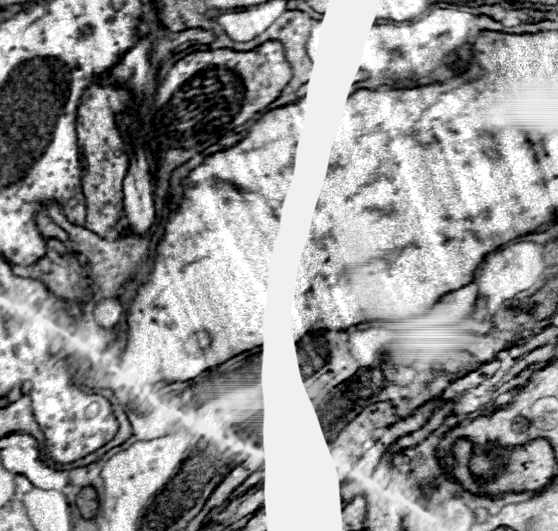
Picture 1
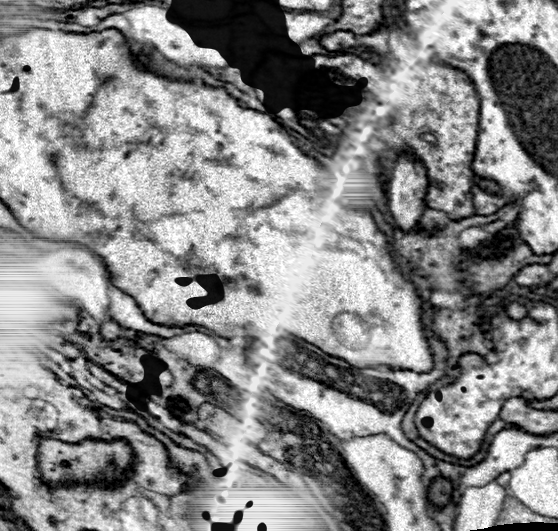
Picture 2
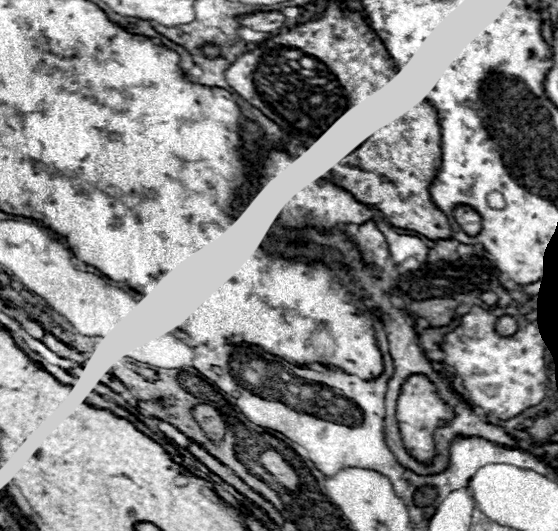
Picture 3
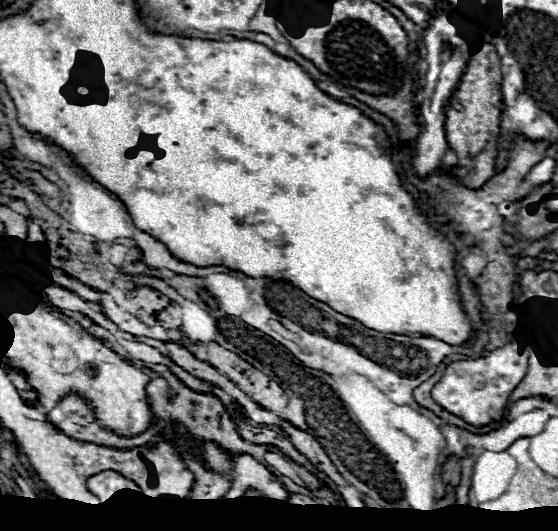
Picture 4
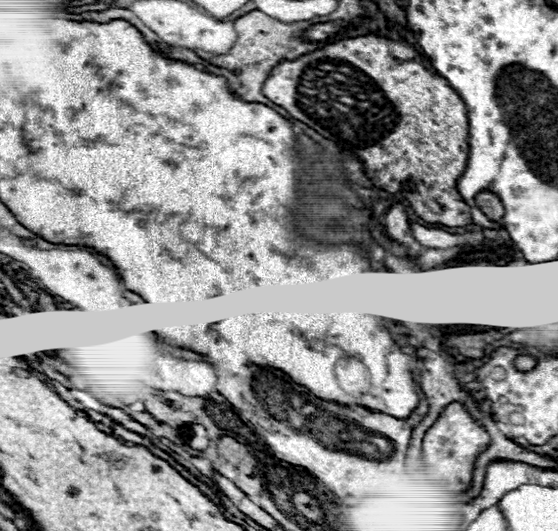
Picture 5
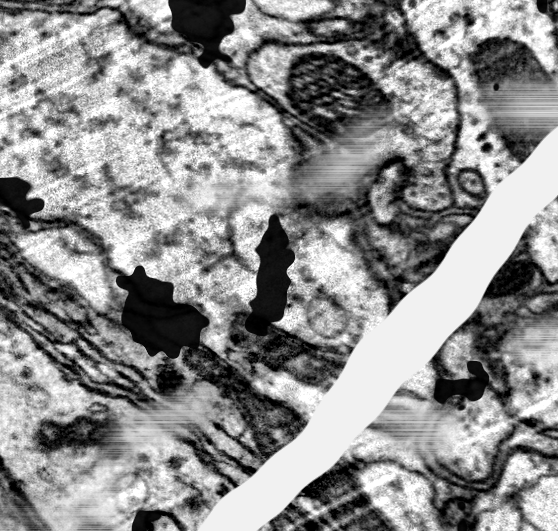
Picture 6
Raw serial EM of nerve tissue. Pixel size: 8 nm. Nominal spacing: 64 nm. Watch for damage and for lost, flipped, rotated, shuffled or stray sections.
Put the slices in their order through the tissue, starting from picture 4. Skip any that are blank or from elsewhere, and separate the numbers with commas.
4, 1, 2, 6, 5, 3

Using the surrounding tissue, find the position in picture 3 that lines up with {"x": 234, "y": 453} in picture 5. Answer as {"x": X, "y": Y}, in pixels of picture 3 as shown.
{"x": 202, "y": 416}

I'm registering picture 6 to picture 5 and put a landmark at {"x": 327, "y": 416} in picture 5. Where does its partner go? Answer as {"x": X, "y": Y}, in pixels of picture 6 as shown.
{"x": 303, "y": 354}

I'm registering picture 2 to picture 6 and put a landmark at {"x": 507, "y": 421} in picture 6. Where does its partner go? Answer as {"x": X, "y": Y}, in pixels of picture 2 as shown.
{"x": 492, "y": 394}

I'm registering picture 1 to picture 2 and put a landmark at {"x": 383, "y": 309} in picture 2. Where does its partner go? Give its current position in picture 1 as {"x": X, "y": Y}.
{"x": 167, "y": 321}

